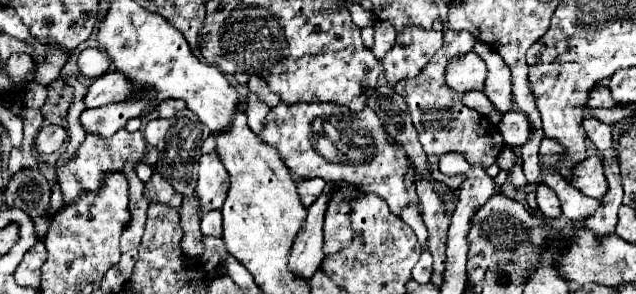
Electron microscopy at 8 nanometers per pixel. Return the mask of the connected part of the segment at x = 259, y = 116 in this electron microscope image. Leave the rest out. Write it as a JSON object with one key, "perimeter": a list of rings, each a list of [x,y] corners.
{"perimeter":[[[249,94],[249,104],[247,104],[245,112],[249,118],[249,128],[255,134],[259,134],[259,130],[263,130],[263,122],[265,122],[265,116],[269,112],[269,106],[265,106],[255,94]]]}

